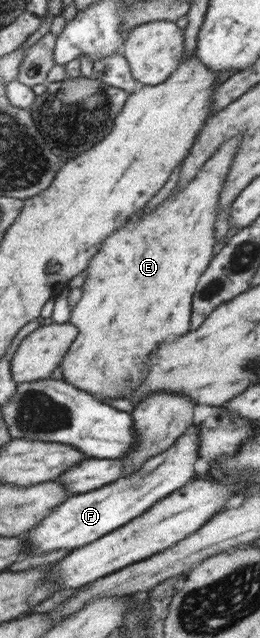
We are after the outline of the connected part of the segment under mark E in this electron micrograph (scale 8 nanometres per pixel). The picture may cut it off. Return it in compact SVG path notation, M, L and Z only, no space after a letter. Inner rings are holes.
M241 135L228 139L208 158L208 167L184 187L176 197L168 197L154 211L140 215L140 221L128 223L104 243L89 262L86 279L81 285L82 294L70 309L68 322L74 324L77 335L64 352L59 363L62 380L80 391L90 393L94 399L120 399L136 391L146 377L146 359L168 335L182 335L188 331L191 321L191 302L194 301L194 285L211 261L212 225L218 213L220 194L224 189L224 178L230 171L235 149Z

